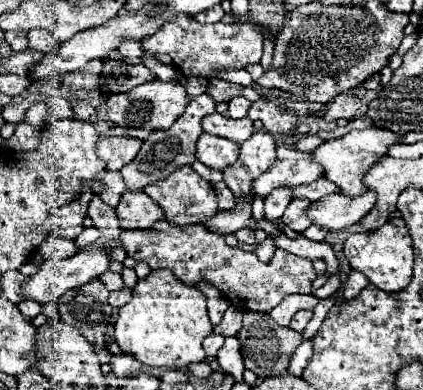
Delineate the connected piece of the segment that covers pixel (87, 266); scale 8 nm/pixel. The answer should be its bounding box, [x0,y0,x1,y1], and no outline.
[21,247,109,305]

